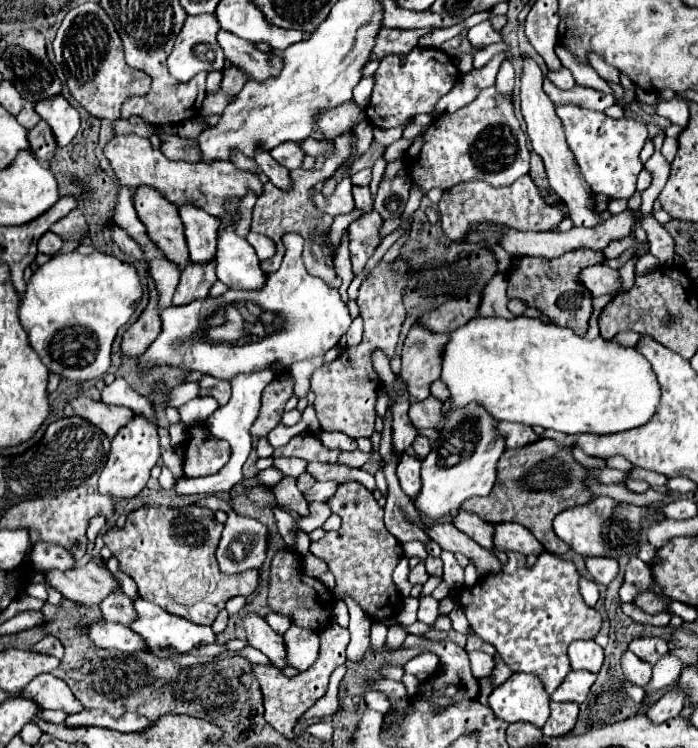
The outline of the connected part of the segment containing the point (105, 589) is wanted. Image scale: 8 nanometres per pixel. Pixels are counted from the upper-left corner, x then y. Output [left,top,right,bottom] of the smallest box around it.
[44,560,120,606]

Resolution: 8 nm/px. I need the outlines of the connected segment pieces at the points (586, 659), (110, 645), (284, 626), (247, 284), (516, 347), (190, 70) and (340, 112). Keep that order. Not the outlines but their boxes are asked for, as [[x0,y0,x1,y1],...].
[[568,640,604,674],[88,620,142,652],[266,612,290,634],[215,224,266,290],[440,316,660,434],[168,14,224,82],[318,100,364,138]]

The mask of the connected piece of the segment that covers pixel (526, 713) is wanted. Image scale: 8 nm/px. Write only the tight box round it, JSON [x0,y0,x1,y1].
[488,672,550,728]

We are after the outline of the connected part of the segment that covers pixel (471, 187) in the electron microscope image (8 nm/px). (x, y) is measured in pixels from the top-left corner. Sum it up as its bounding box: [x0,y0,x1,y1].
[438,174,562,242]

